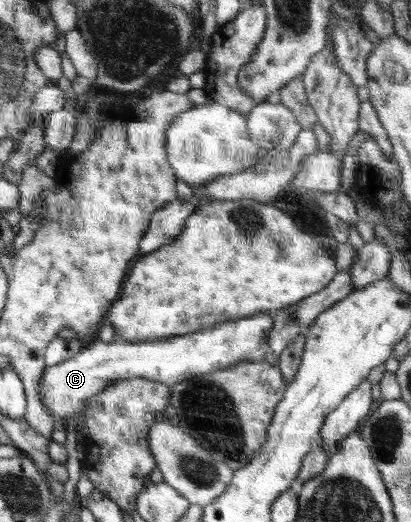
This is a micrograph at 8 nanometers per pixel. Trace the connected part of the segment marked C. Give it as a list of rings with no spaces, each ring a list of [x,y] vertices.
[[[260,313],[163,341],[97,340],[81,348],[72,358],[46,368],[40,381],[40,398],[50,414],[56,418],[59,424],[57,426],[64,426],[68,418],[84,408],[88,399],[114,381],[146,378],[172,388],[194,374],[216,372],[237,363],[264,361],[272,329],[272,313]]]

